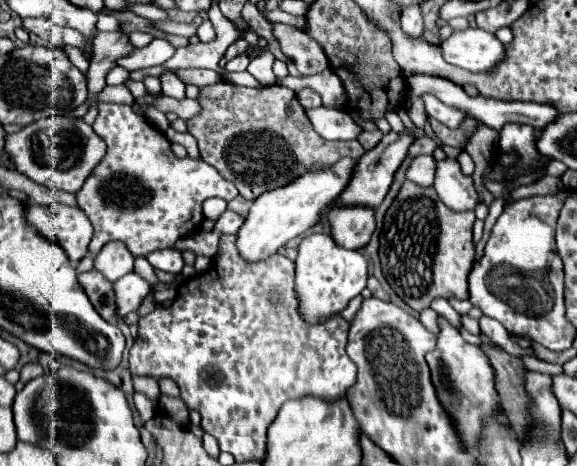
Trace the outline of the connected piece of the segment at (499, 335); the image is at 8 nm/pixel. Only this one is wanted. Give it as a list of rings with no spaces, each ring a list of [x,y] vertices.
[[[483,315],[479,319],[479,327],[484,335],[499,344],[507,354],[511,354],[512,356],[533,354],[531,348],[529,348],[529,350],[523,350],[521,346],[513,343],[510,339],[510,334],[508,334],[507,330],[500,322]]]

